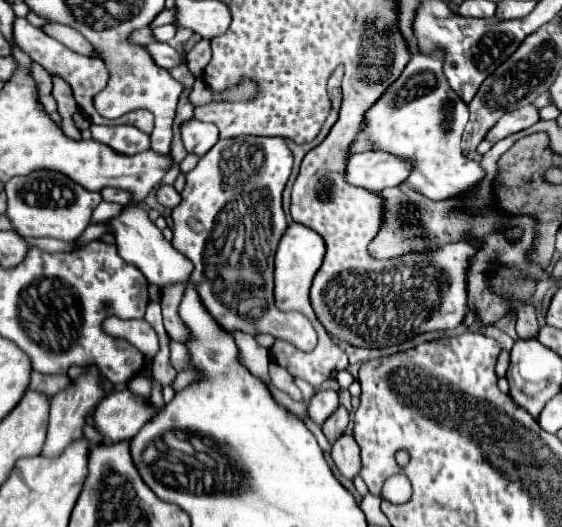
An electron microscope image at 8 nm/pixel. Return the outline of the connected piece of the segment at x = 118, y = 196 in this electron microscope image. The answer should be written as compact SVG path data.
M104 188L104 190L100 190L100 196L104 202L118 202L122 206L126 206L130 202L130 194L120 188Z

